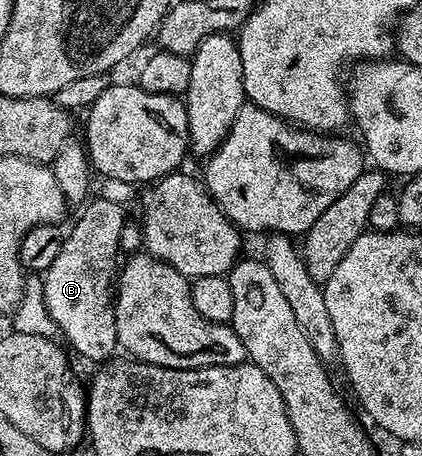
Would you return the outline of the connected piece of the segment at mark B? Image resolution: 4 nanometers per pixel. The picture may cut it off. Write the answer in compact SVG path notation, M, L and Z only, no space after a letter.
M108 198L91 199L81 209L82 214L72 228L65 233L62 249L54 258L54 262L43 273L43 298L46 308L54 320L57 329L64 332L71 346L84 358L101 364L110 360L118 348L117 320L114 295L116 292L116 277L120 260L120 234L126 225L123 208L114 200Z

